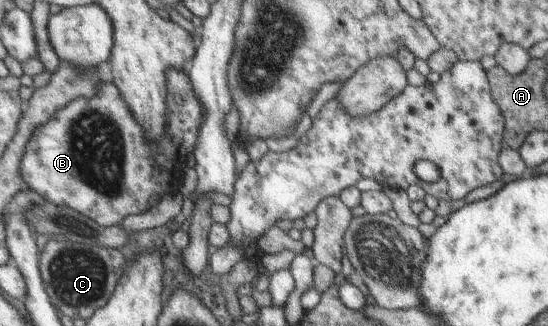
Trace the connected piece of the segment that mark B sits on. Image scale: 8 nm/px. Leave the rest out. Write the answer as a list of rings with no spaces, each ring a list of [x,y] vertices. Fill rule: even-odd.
[[[170,68],[166,74],[166,86],[166,134],[148,142],[144,138],[142,126],[128,112],[122,92],[112,79],[105,77],[96,96],[70,102],[48,124],[36,128],[32,140],[27,144],[22,162],[24,182],[28,182],[28,187],[42,199],[58,206],[68,206],[104,227],[121,224],[126,215],[143,212],[158,205],[163,194],[172,194],[180,188],[178,180],[184,168],[184,158],[192,154],[198,130],[202,126],[202,106],[192,92],[188,75]]]

